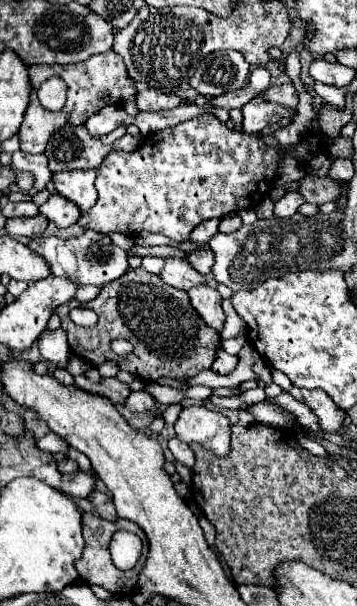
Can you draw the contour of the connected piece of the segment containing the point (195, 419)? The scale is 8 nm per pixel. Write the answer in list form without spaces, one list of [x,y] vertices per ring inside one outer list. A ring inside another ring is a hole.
[[[204,405],[184,407],[176,425],[176,437],[184,443],[198,443],[210,449],[218,457],[230,453],[230,423],[220,411],[208,409]]]

